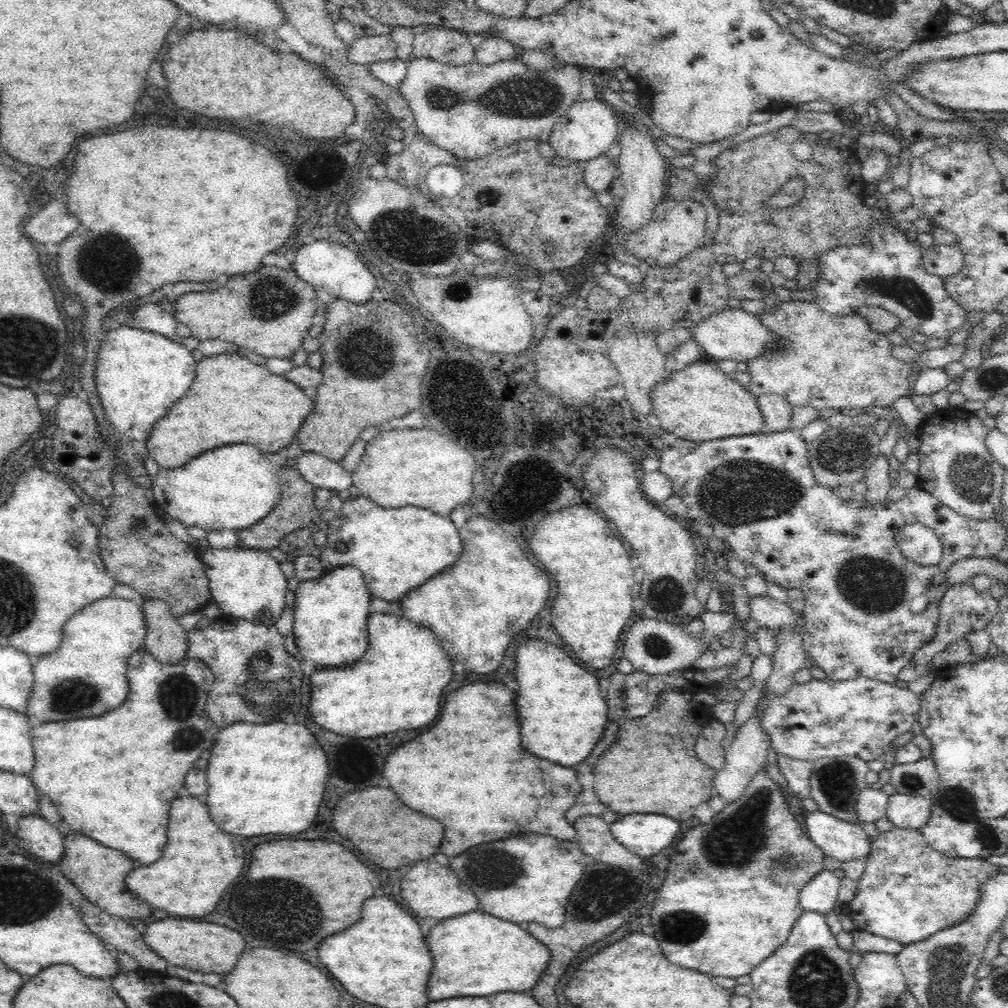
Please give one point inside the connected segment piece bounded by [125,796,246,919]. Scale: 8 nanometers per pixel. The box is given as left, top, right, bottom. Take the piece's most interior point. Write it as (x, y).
(200, 861)

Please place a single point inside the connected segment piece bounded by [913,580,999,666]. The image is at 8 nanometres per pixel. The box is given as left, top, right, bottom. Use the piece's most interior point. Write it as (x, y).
(963, 609)

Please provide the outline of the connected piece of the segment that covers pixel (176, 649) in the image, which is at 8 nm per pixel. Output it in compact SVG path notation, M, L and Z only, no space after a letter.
M139 600L146 619L143 650L164 664L176 664L186 658L188 635L162 600Z

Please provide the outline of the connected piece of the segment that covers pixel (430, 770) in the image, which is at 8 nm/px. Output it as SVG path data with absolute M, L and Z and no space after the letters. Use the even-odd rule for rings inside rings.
M480 682L480 684L468 684L468 686L462 686L462 688L458 688L458 690L454 690L452 694L448 694L446 696L446 700L444 700L444 706L442 706L442 718L436 722L436 726L432 726L432 730L426 730L426 732L422 732L420 736L416 736L412 742L406 742L404 746L400 746L400 748L396 748L390 756L388 756L388 760L386 760L386 766L384 766L384 778L390 782L390 788L400 796L400 800L404 802L404 804L408 804L410 808L414 808L414 810L418 810L418 812L422 812L422 814L426 814L426 816L430 816L430 818L436 818L438 822L442 822L444 824L444 840L442 840L442 846L440 846L440 850L446 854L446 856L458 856L458 854L462 854L464 850L468 850L468 848L472 848L472 846L476 846L476 844L482 844L482 842L494 842L494 840L506 840L506 838L510 838L510 836L516 836L516 834L522 834L522 832L530 832L530 828L532 828L532 832L537 832L538 834L545 834L546 836L553 836L558 840L567 840L568 842L576 841L576 830L573 824L570 824L566 819L566 811L569 810L573 804L578 802L578 797L581 796L582 786L580 782L578 782L577 772L571 767L564 767L560 764L552 762L548 762L548 760L542 760L542 758L538 758L538 756L532 756L530 752L526 752L522 746L520 746L520 734L518 734L518 730L520 730L520 724L518 724L518 710L516 710L516 694L512 692L512 690L508 690L502 682L490 682L490 684L484 684L484 682ZM502 732L516 732L518 734L518 740L516 740L516 744L514 746L506 746L506 758L518 758L520 756L520 766L510 766L510 768L494 768L494 764L496 762L502 762L504 760L504 754L500 754L498 758L500 760L476 760L476 756L472 754L472 752L468 752L466 748L468 748L468 744L470 742L480 742L480 740L494 740L494 736L498 734L498 736L502 736Z

